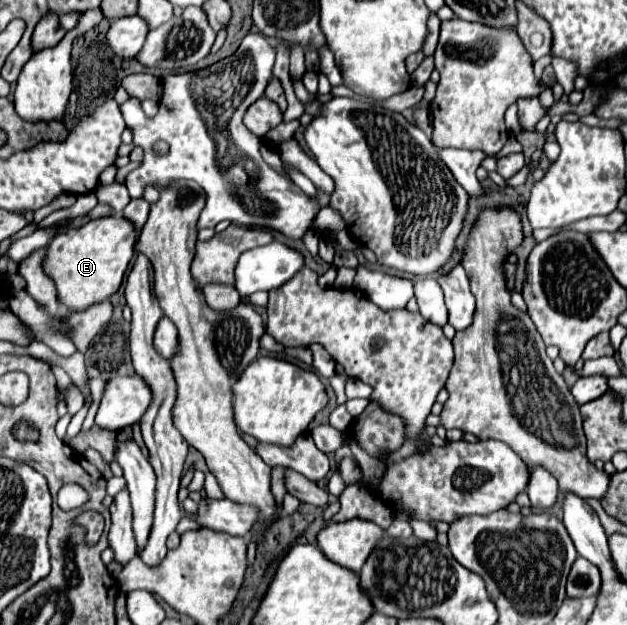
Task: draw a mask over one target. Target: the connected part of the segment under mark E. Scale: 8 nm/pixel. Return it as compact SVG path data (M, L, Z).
M118 215L92 219L80 229L70 227L56 235L46 249L42 269L54 281L58 301L72 311L80 311L112 297L120 289L124 271L134 255L134 239L132 223Z

